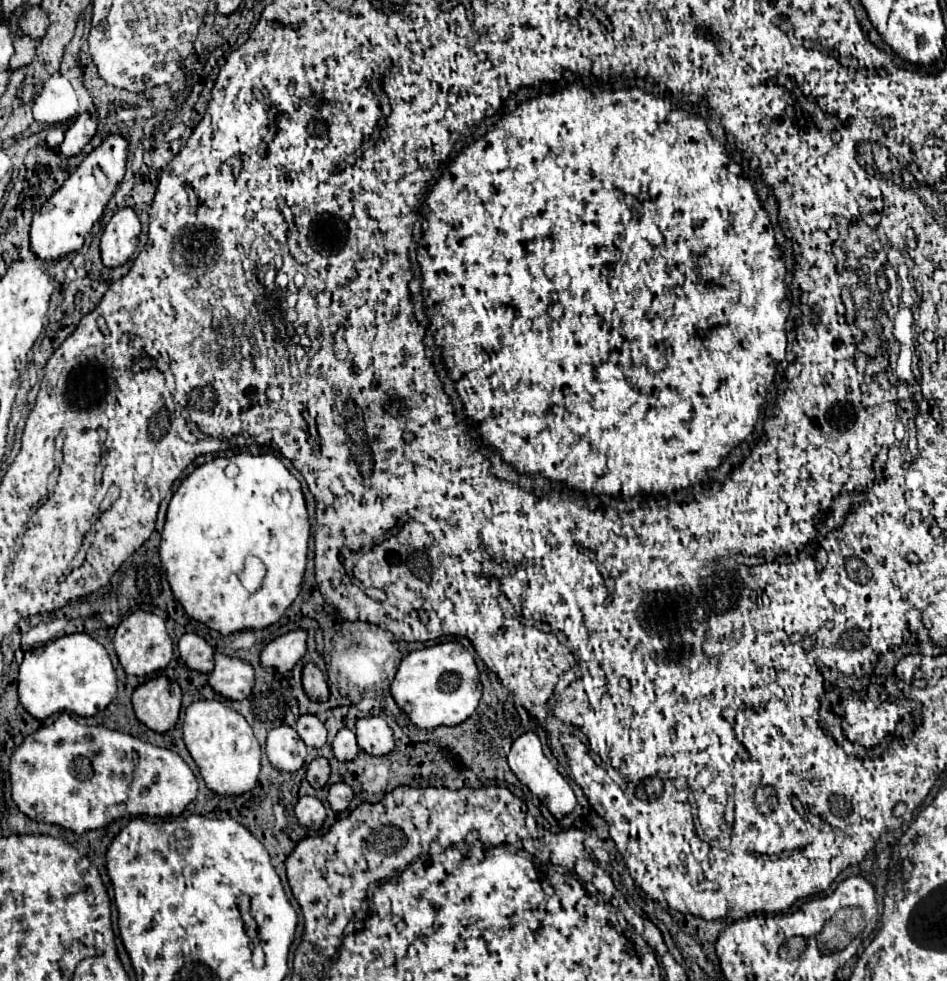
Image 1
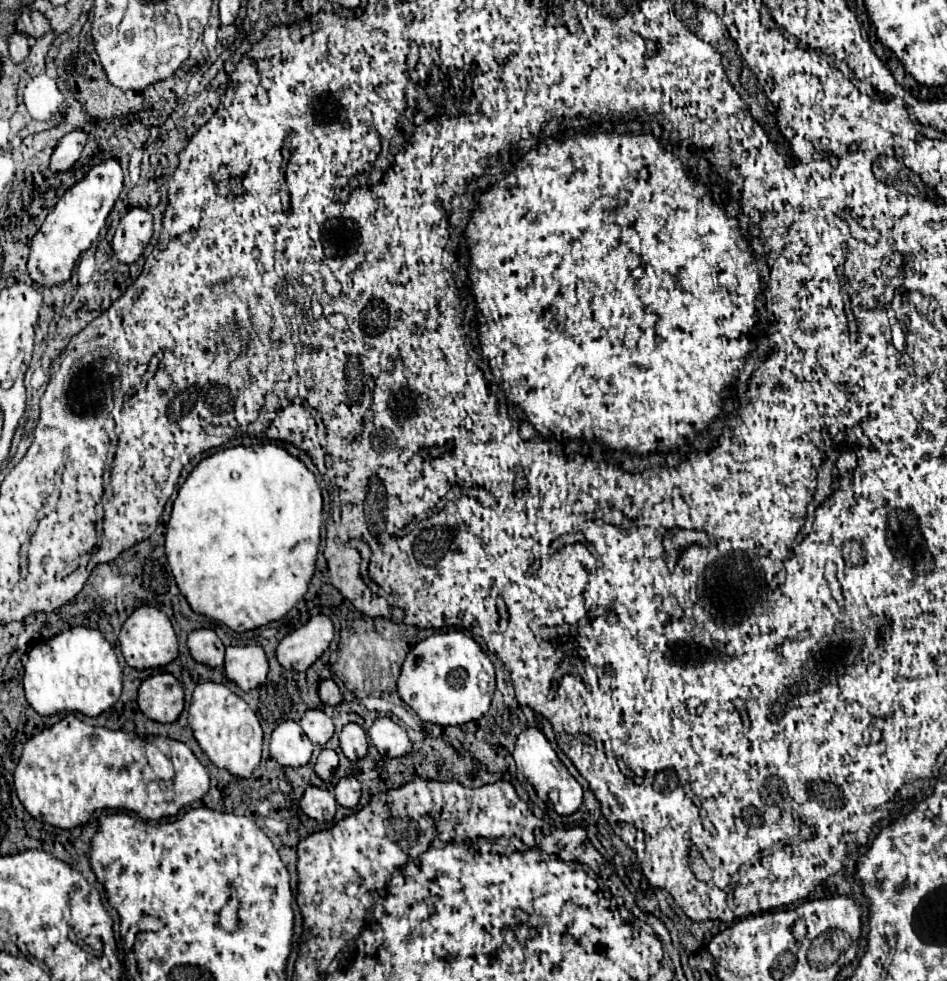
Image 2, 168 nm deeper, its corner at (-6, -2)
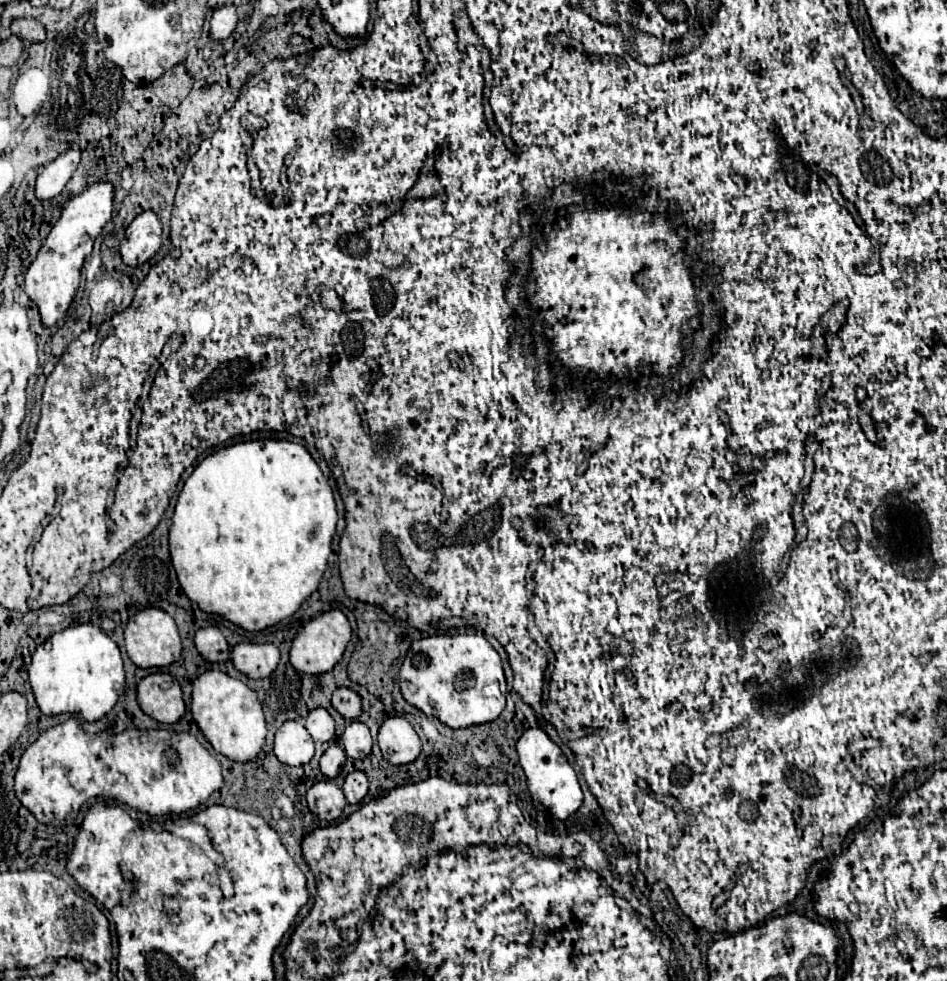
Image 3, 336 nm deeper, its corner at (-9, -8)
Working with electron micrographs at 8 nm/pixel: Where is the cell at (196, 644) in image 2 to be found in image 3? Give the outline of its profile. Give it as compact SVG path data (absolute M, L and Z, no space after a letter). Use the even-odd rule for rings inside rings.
M209 626L195 632L195 646L199 654L209 662L225 662L229 658L229 646L219 628Z

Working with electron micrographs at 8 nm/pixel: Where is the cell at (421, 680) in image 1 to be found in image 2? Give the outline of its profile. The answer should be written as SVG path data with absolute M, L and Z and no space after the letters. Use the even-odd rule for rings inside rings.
M454 630L418 642L402 664L398 678L400 698L424 722L454 726L478 720L488 708L494 692L494 664L480 646L464 632Z

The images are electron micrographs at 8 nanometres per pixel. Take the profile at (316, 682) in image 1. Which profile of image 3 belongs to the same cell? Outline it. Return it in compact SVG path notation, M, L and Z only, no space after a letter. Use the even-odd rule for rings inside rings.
M337 688L333 692L333 708L343 718L359 718L361 716L361 696L349 688Z

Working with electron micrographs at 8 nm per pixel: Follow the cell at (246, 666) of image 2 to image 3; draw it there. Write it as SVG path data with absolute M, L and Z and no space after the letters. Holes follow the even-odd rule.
M237 644L230 659L249 678L267 678L279 664L279 648L275 644Z

